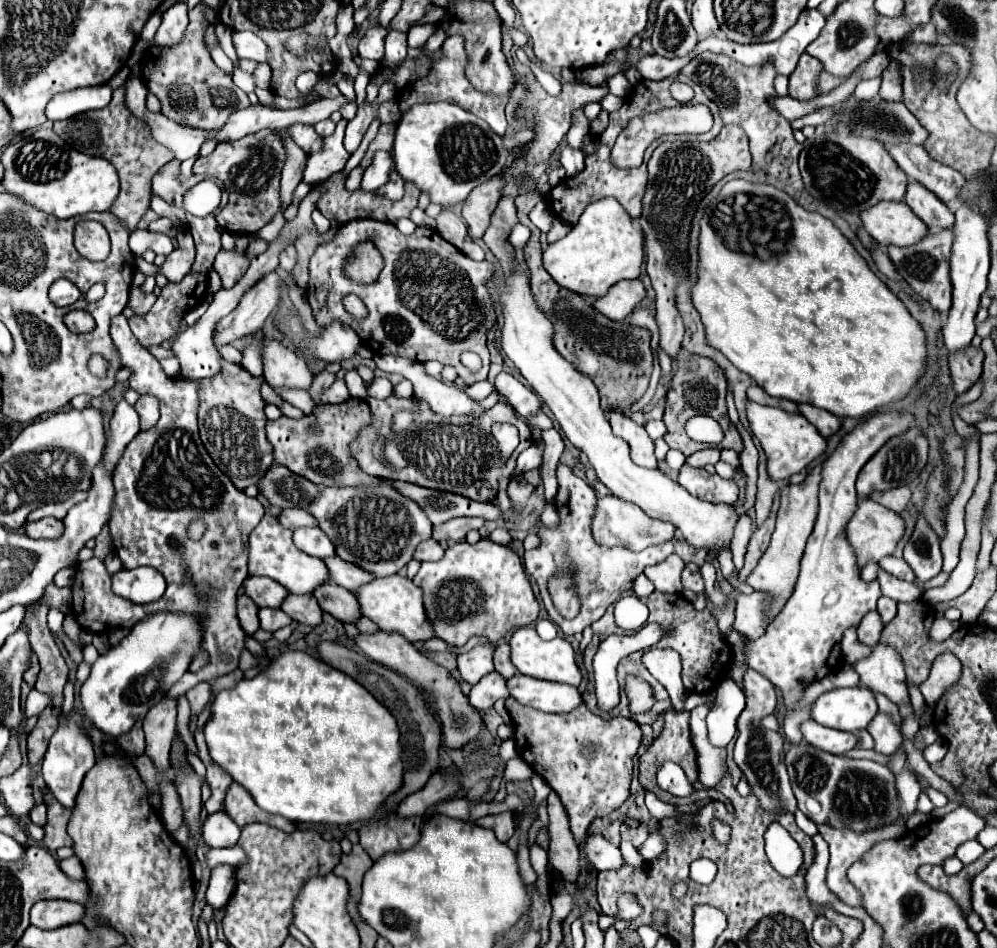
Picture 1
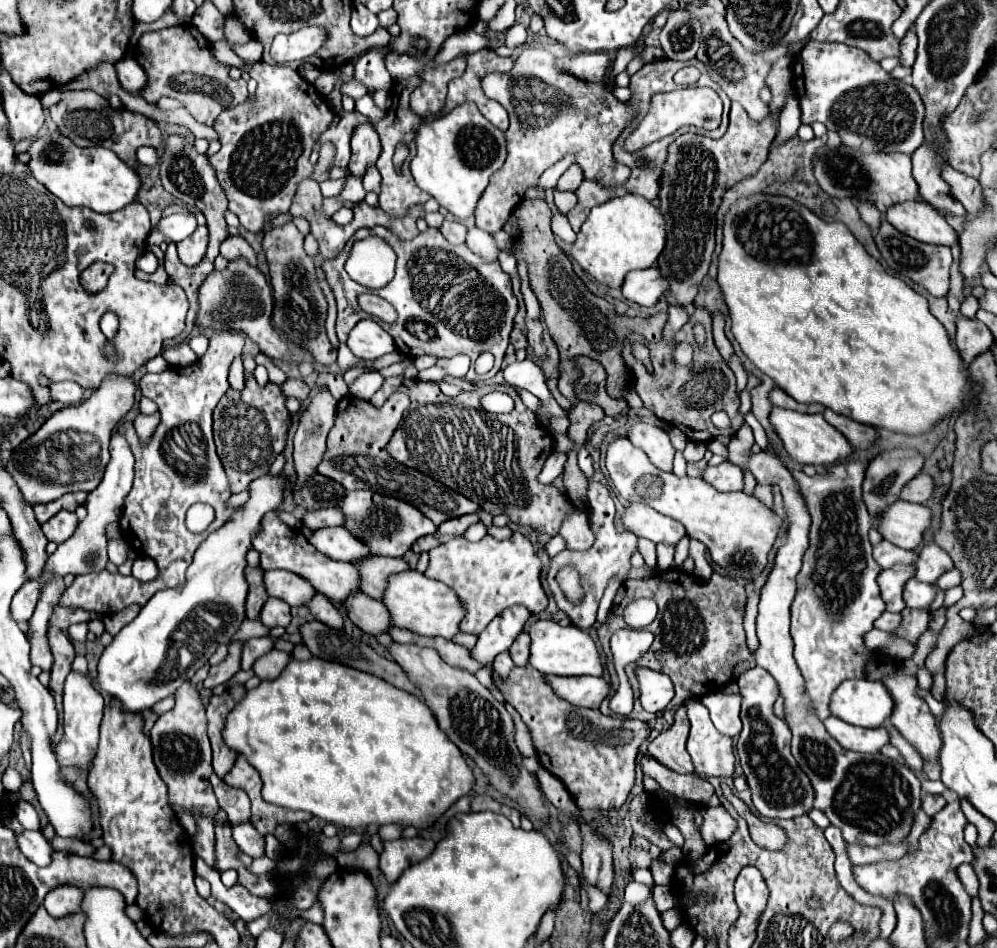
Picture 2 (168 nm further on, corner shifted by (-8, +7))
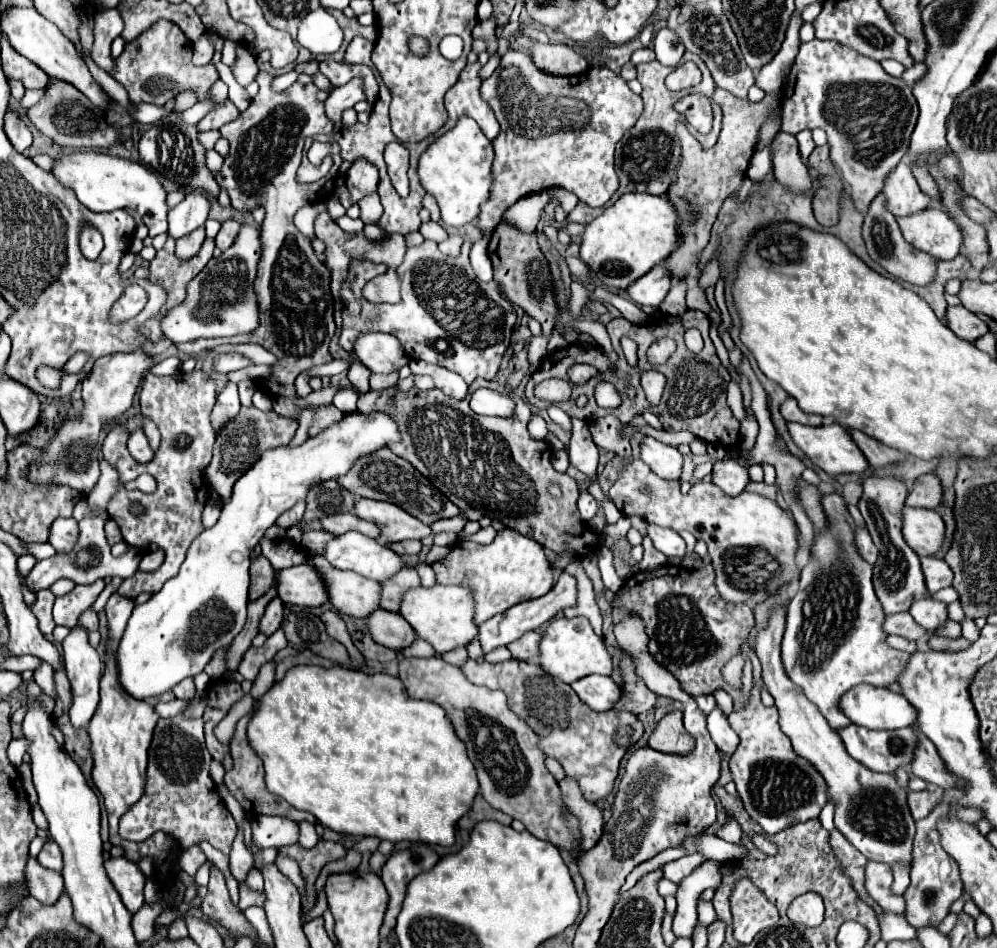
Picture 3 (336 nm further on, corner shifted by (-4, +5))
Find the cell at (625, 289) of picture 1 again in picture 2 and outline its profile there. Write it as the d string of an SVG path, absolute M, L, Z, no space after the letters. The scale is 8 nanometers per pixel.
M656 268L634 270L622 284L622 296L640 306L654 306L666 288L668 284Z

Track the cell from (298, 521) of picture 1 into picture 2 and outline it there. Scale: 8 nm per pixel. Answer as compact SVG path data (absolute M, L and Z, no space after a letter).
M320 508L320 510L306 510L302 516L302 526L306 528L326 528L326 526L342 526L342 512L338 508Z

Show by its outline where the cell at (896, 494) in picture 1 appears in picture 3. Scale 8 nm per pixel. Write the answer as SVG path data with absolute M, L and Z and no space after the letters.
M924 474L914 482L912 492L906 498L906 506L938 508L942 500L942 484L936 474Z

